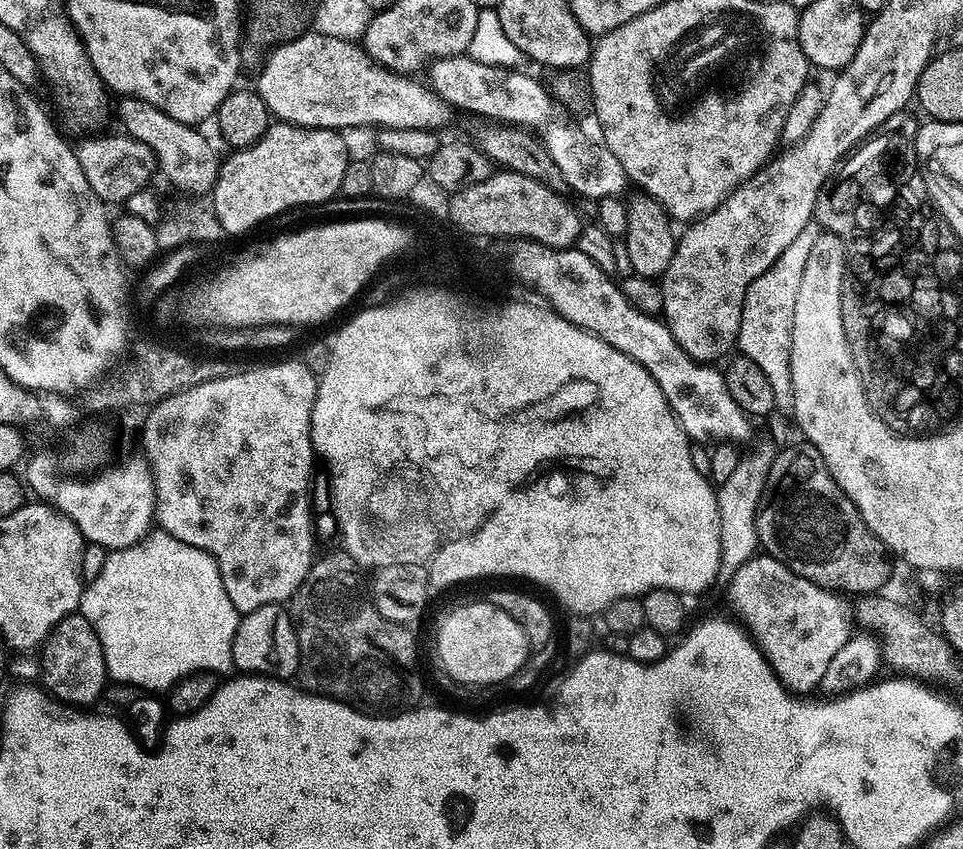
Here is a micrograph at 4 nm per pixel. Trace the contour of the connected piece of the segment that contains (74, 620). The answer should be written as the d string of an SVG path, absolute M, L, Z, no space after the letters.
M73 614L62 618L62 622L58 622L58 626L44 641L40 654L43 687L49 696L59 700L61 704L92 706L99 696L101 699L105 695L104 680L109 679L108 667L104 661L102 646L94 634L94 626L90 626L84 616Z

